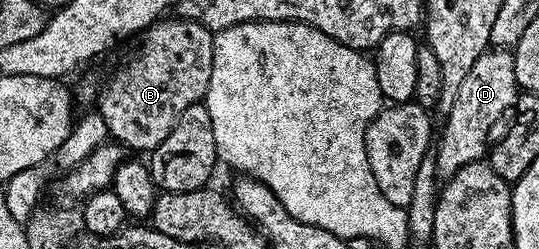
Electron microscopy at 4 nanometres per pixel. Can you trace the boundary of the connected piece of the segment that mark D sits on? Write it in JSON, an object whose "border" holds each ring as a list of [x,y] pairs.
{"border":[[[508,48],[488,49],[475,61],[475,67],[467,75],[463,87],[459,87],[459,95],[455,95],[455,103],[444,118],[445,130],[440,130],[441,142],[436,142],[435,156],[437,171],[442,178],[448,179],[467,163],[475,163],[486,156],[490,144],[489,132],[493,124],[516,106],[519,86],[515,79],[515,63],[512,52]]]}

